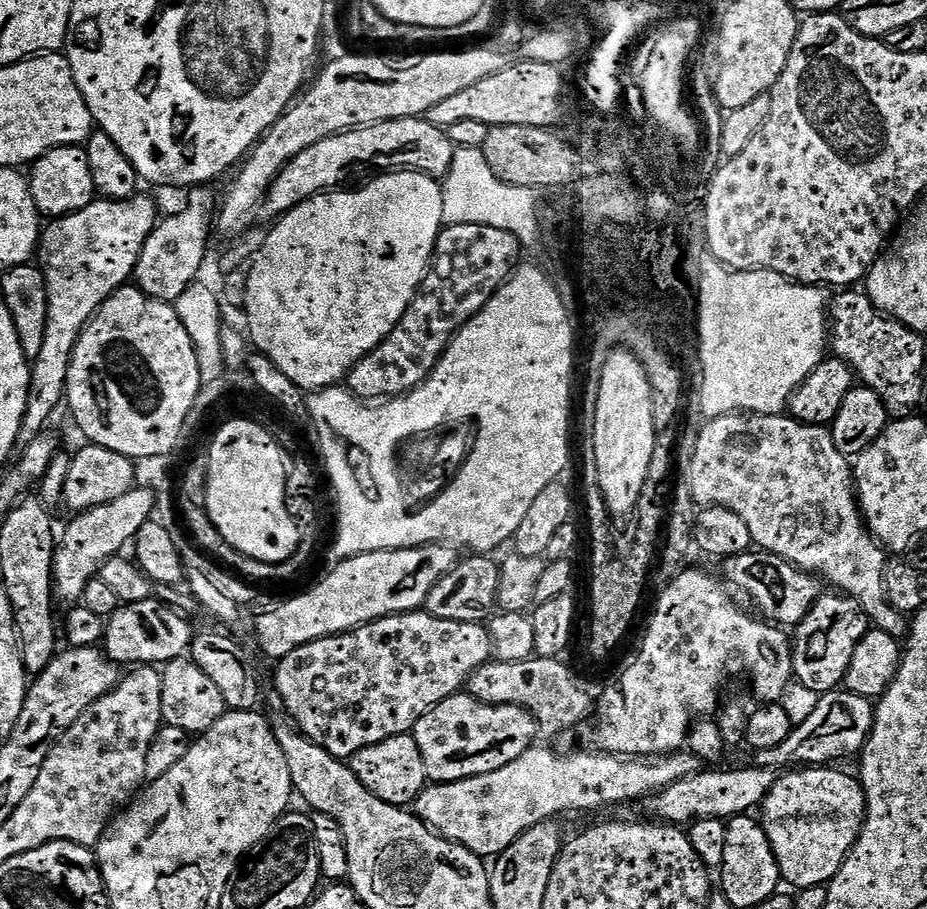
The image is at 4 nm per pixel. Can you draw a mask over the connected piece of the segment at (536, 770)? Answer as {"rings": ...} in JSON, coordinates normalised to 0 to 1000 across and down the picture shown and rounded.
{"rings":[[[575,821],[554,834],[554,838],[542,843],[542,847],[502,858],[463,861],[448,877],[447,884],[450,884],[448,888],[452,897],[480,919],[523,938],[538,939],[563,917],[567,917],[567,913],[580,909],[586,902],[603,899],[603,893],[608,893],[612,889],[647,889],[650,884],[682,880],[697,871],[706,873],[736,856],[749,853],[757,845],[754,836],[756,833],[746,825],[722,827],[720,832],[673,832],[667,827],[642,826],[617,827],[614,832],[607,832],[595,823]]]}

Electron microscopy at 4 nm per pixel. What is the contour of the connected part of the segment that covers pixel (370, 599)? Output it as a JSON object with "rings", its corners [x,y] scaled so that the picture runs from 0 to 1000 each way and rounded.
{"rings":[[[471,596],[450,603],[412,603],[409,607],[393,607],[388,612],[379,612],[376,616],[368,616],[351,638],[304,661],[299,669],[283,674],[276,682],[276,702],[285,711],[286,719],[294,722],[294,727],[300,728],[309,719],[321,715],[321,711],[330,711],[353,700],[362,700],[367,695],[379,695],[381,691],[388,691],[417,678],[427,678],[430,673],[456,670],[464,649],[468,649],[470,641],[487,625],[492,624],[494,611],[492,612],[491,605],[493,606],[487,597]]]}

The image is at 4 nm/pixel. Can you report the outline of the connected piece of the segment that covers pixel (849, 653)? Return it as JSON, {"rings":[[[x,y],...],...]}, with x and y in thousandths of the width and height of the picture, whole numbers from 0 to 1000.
{"rings":[[[902,655],[906,656],[885,656],[871,680],[861,689],[861,717],[867,723],[858,727],[857,739],[864,754],[883,763],[905,758],[914,749],[922,716],[939,694],[939,678],[931,663],[922,656]]]}

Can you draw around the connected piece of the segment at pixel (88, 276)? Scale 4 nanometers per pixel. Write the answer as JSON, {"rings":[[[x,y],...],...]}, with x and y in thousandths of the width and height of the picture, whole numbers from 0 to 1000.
{"rings":[[[147,213],[142,216],[141,219],[136,220],[122,220],[115,218],[105,218],[99,221],[99,223],[92,227],[88,231],[83,233],[76,233],[72,238],[64,239],[60,252],[56,256],[51,256],[50,268],[52,264],[52,290],[50,289],[52,305],[52,355],[47,359],[45,363],[45,369],[47,369],[47,375],[43,378],[43,393],[38,393],[37,396],[37,406],[36,406],[36,416],[35,416],[35,429],[32,432],[32,439],[30,441],[30,451],[29,455],[26,458],[26,464],[22,470],[22,483],[20,487],[23,490],[31,488],[36,482],[41,479],[44,479],[49,474],[47,471],[52,466],[52,461],[56,458],[56,452],[59,451],[64,444],[67,444],[67,441],[71,436],[71,428],[73,425],[73,408],[78,402],[78,388],[82,384],[82,378],[86,374],[86,369],[91,365],[91,361],[94,360],[96,353],[108,342],[108,338],[115,332],[118,328],[126,321],[128,317],[135,316],[143,307],[147,289],[151,286],[151,277],[155,274],[155,267],[160,264],[160,260],[163,259],[168,252],[170,245],[170,237],[168,238],[168,224],[160,216],[153,216],[153,213]]]}

